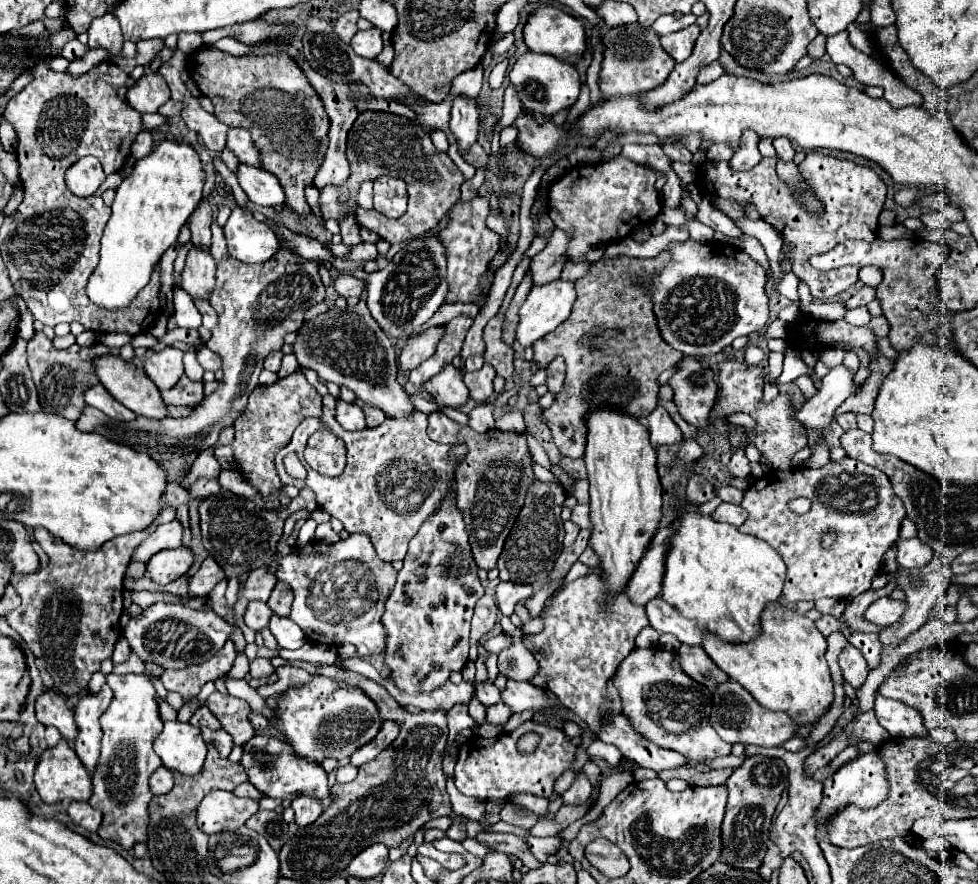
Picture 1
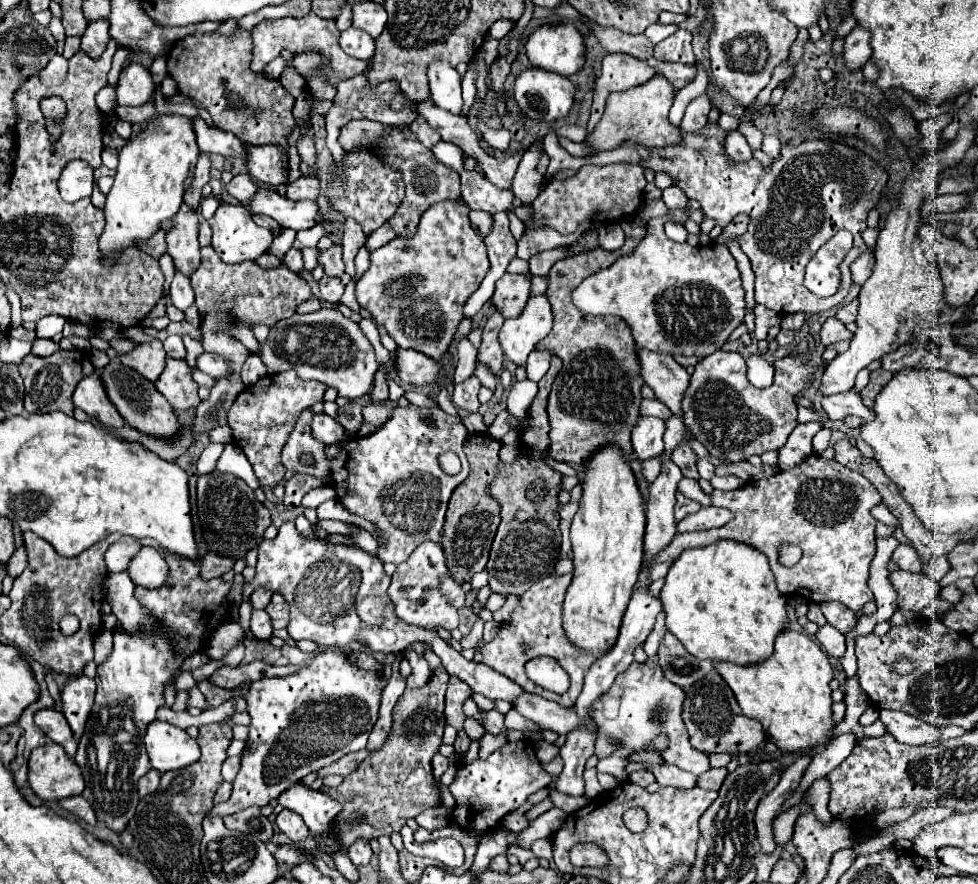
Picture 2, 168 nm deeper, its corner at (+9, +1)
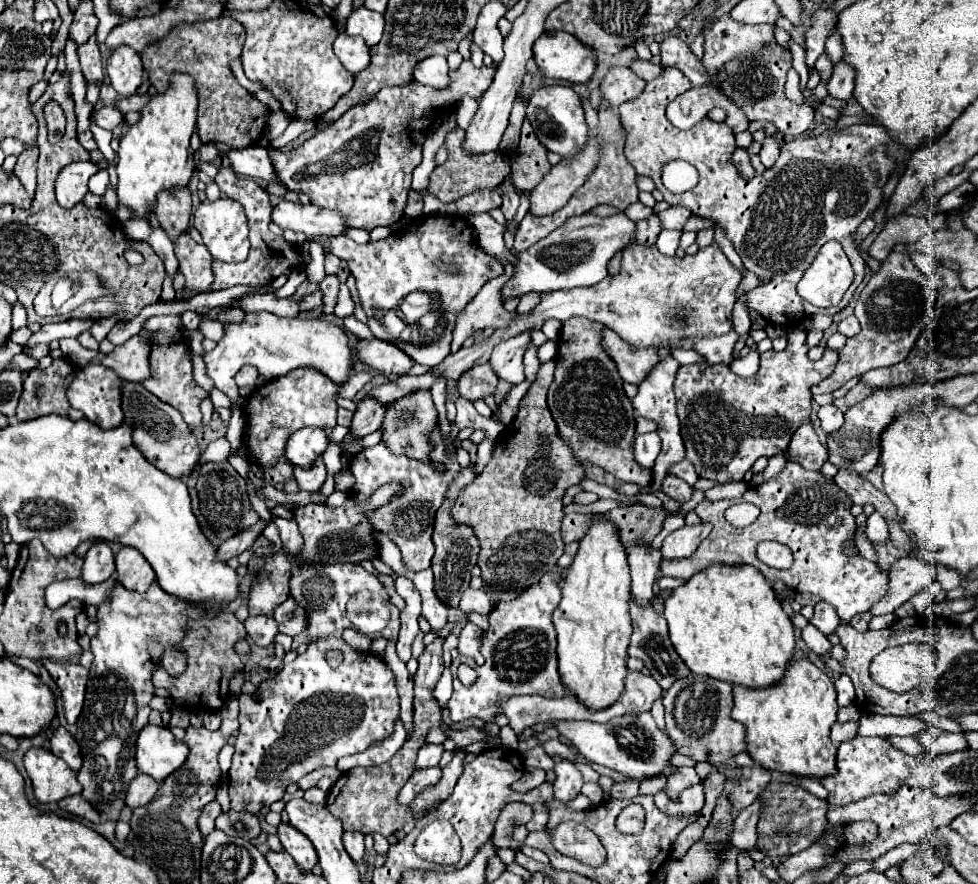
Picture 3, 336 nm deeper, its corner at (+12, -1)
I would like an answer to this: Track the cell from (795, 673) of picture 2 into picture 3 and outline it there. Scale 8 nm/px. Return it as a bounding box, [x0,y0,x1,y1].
[731,658,837,778]

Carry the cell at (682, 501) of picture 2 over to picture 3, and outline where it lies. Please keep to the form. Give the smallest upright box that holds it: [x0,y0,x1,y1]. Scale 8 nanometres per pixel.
[609,504,667,548]

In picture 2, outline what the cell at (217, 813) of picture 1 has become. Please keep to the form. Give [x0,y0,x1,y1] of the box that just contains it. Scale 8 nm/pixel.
[210,650,386,816]

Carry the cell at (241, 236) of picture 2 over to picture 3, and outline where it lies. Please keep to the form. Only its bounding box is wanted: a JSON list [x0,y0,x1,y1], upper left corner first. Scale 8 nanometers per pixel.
[193,198,251,262]

